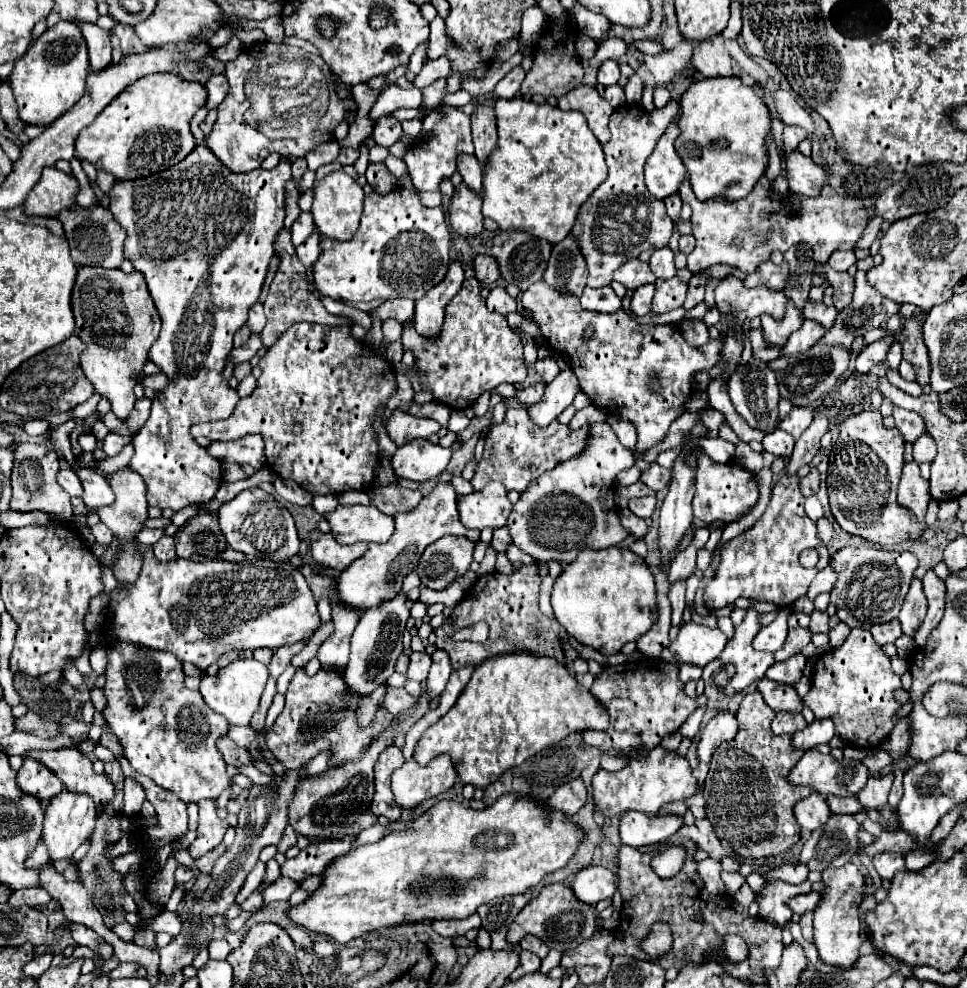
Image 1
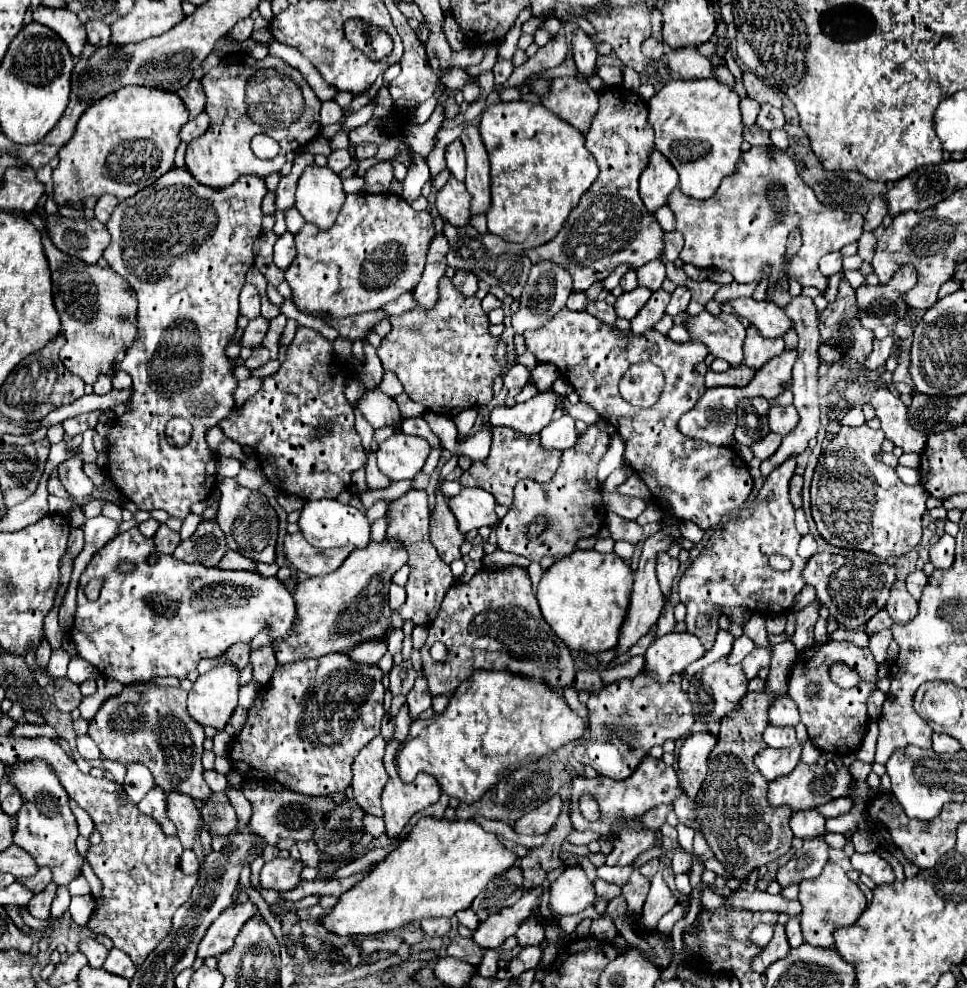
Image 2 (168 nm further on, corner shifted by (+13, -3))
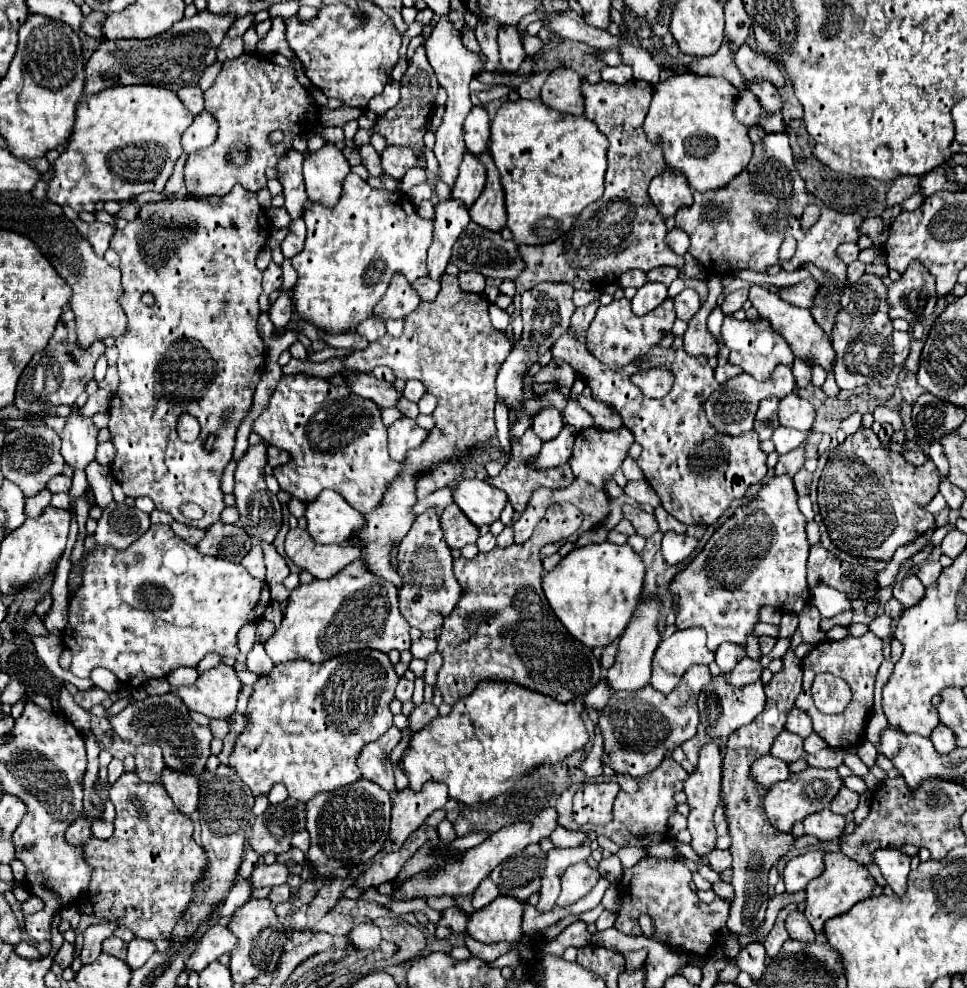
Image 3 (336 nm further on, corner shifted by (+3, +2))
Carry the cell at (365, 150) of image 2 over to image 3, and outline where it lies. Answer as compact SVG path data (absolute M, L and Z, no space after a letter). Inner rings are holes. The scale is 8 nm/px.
M361 146L359 152L361 152L361 158L363 158L361 164L367 168L367 172L369 172L371 176L379 176L383 170L381 170L381 156L375 152L375 148L371 148L371 146Z

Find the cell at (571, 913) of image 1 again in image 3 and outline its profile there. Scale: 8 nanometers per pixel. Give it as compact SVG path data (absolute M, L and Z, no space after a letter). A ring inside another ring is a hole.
M497 896L491 904L471 914L467 934L479 942L509 942L521 946L523 906L511 896Z

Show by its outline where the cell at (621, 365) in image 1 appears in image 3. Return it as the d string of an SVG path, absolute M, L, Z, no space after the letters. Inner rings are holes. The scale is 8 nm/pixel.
M565 332L555 346L551 348L553 356L571 364L571 368L585 380L591 388L591 396L615 408L623 418L623 424L635 434L635 440L643 446L643 452L637 460L647 482L657 492L661 506L679 522L691 524L715 524L729 504L737 498L743 498L751 484L757 484L767 474L767 454L761 450L759 440L769 440L779 428L777 420L777 396L761 400L755 416L755 436L753 430L733 438L713 430L707 422L703 404L711 396L719 382L713 376L705 356L687 356L683 350L673 348L651 348L649 356L643 356L637 364L627 366L619 372L607 368L603 362L595 360L585 346L585 334L579 338L573 332ZM641 368L667 368L675 376L675 390L671 390L663 404L657 404L653 398L645 398L643 392L629 380L633 372Z

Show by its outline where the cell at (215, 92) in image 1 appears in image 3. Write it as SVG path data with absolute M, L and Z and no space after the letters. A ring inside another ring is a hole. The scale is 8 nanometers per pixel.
M195 86L195 88L181 88L177 94L179 94L181 102L185 104L185 108L193 116L197 116L197 114L203 112L203 92L201 92L199 86Z

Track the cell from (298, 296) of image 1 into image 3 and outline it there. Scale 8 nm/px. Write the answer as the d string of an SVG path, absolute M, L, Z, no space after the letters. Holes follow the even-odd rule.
M395 274L387 288L387 294L377 304L373 316L379 316L381 320L405 318L409 312L413 312L419 306L419 302L421 302L419 294L411 286L411 282L403 274Z

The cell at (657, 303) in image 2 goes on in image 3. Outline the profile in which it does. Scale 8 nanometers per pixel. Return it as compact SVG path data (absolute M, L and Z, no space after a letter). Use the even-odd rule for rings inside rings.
M627 298L614 299L609 306L601 306L597 310L587 330L587 348L597 360L607 364L611 370L621 370L629 364L635 364L641 356L647 354L651 346L659 344L661 338L671 332L673 322L675 322L675 310L671 298L667 298L655 312L649 312L645 316L635 316L631 312Z

